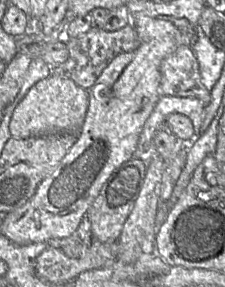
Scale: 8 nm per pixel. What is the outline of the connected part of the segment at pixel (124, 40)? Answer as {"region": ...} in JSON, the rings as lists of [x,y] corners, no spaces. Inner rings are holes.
{"region":[[[132,23],[117,31],[105,31],[94,25],[86,33],[75,38],[66,39],[66,45],[69,57],[64,63],[58,66],[51,66],[51,75],[67,77],[81,88],[89,90],[117,55],[136,50],[140,45],[140,40]]]}

